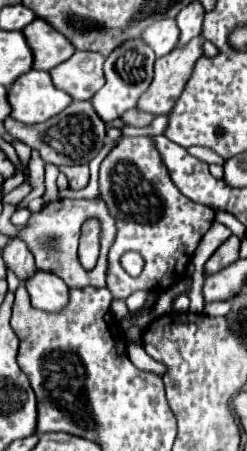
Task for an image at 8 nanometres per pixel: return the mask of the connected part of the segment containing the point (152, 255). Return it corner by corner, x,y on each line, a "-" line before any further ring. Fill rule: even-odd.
123,136
101,162
99,190
117,226
117,236
107,256
107,288
113,298
127,300
137,290
165,292
183,280
195,248
215,220
215,212
209,206
195,204
179,192
171,182
169,170
163,164
153,138
-
127,250
137,250
145,260
145,268
139,278
129,276
119,264
121,254

